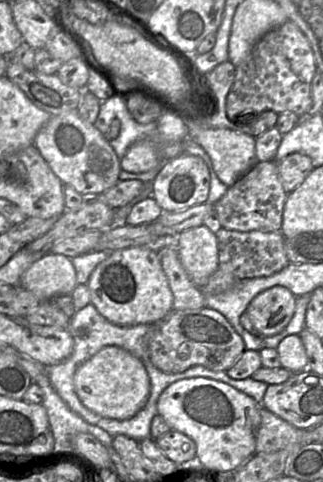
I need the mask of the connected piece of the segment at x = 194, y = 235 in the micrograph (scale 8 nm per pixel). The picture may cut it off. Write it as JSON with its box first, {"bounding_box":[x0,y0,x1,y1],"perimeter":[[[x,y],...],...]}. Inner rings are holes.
{"bounding_box":[176,225,218,288],"perimeter":[[[205,225],[193,227],[176,237],[180,262],[192,283],[202,288],[218,269],[216,234]]]}

